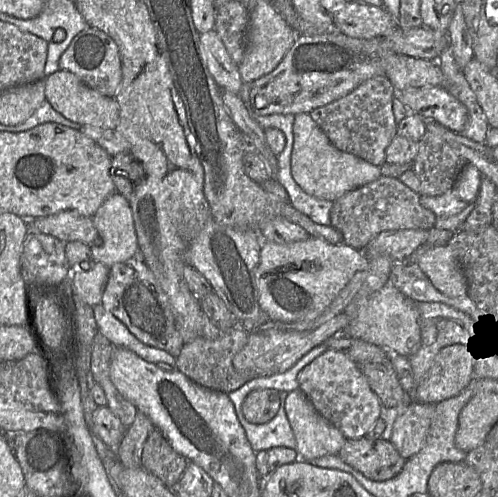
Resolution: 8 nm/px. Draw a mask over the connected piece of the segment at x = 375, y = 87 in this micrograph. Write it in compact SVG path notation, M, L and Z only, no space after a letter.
M375 76L346 96L315 108L309 114L337 149L381 166L385 163L385 150L397 134L397 123L392 110L395 92L395 87L386 76Z

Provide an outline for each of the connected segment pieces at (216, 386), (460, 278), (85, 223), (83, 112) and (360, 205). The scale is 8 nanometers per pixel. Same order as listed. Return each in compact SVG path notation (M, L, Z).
M238 326L221 332L216 339L198 337L184 344L180 354L175 358L174 368L183 373L196 384L224 393L234 391L247 381L234 369L234 356L247 344L249 333Z
M448 244L421 246L408 261L414 262L432 285L446 297L467 296L466 277Z
M64 211L53 215L29 219L30 230L52 235L62 242L80 241L90 246L101 245L92 217L75 211Z
M59 69L45 78L45 98L51 106L68 120L82 126L95 126L104 129L115 129L119 121L117 101L93 90L73 73Z
M380 176L361 187L351 190L332 202L330 226L342 235L342 243L363 250L379 233L399 229L430 230L435 223L435 214L423 207L420 195L398 178Z

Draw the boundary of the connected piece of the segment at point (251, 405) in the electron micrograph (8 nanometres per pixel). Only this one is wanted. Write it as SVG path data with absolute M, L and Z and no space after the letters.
M258 389L250 392L242 404L245 418L252 424L264 424L275 417L280 407L279 391Z

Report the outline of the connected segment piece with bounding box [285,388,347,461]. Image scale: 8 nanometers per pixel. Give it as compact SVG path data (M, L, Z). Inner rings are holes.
M299 388L288 393L285 412L300 459L310 461L325 455L338 455L347 438L315 409Z

